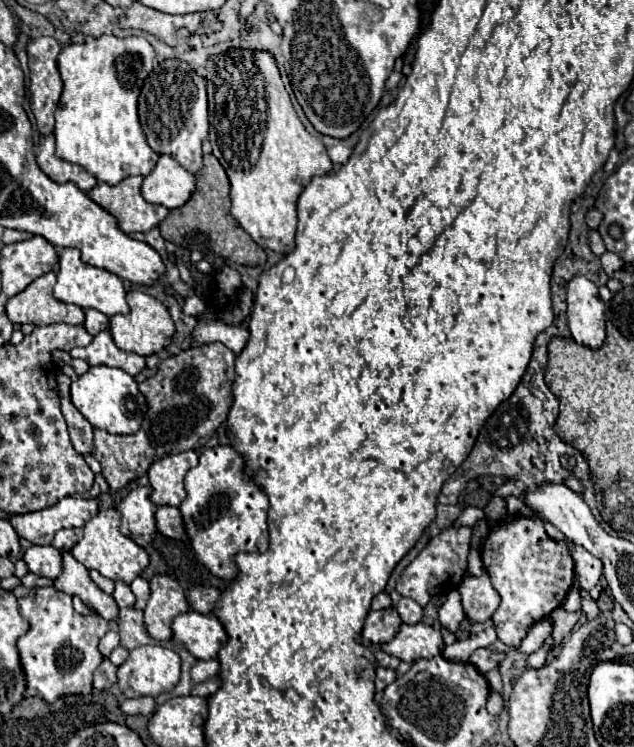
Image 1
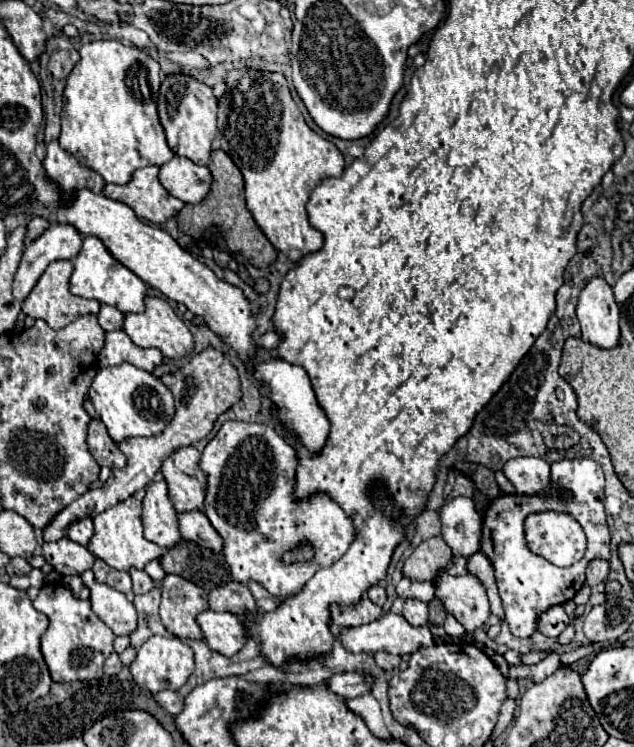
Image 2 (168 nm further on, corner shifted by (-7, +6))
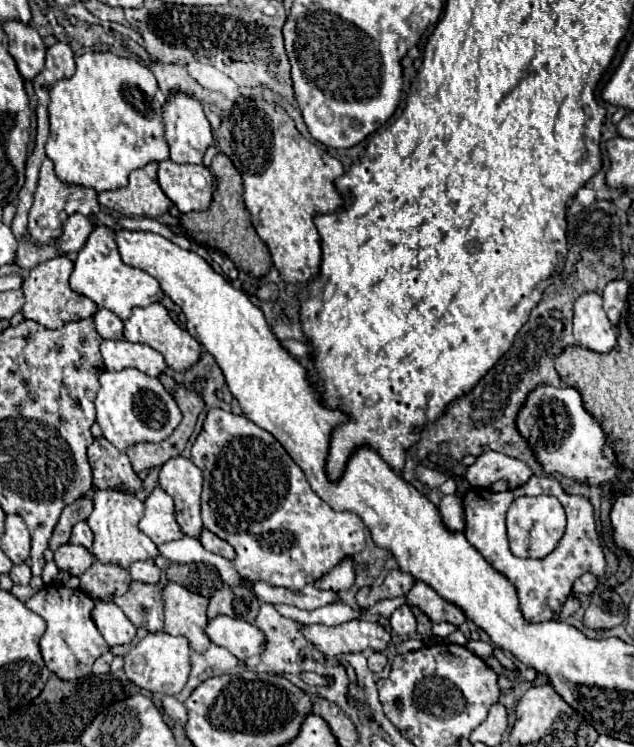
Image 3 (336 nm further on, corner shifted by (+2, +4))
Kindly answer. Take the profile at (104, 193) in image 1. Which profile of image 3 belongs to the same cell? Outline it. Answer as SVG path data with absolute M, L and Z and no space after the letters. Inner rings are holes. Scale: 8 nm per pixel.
M146 164L130 174L130 184L118 190L104 190L98 202L110 212L122 216L150 216L158 218L172 208L172 200L162 192L156 180L158 164Z

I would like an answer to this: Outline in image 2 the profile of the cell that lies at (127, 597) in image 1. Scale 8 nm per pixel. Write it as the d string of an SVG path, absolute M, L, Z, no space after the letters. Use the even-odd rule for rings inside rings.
M129 570L131 578L133 578L133 592L135 594L145 594L153 588L153 580L149 578L149 574L145 570Z

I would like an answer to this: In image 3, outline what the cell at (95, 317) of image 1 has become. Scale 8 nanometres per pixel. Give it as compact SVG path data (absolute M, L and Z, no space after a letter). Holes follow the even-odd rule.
M98 308L98 312L94 314L94 324L102 338L112 338L112 340L122 338L124 322L114 312L110 312L106 308Z

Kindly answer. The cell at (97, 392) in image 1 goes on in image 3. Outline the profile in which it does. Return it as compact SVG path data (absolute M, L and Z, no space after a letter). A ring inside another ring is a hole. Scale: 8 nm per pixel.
M124 368L120 372L106 370L100 374L100 388L96 394L96 422L102 428L102 436L120 452L136 442L166 440L180 420L180 408L158 378L152 378L136 368Z

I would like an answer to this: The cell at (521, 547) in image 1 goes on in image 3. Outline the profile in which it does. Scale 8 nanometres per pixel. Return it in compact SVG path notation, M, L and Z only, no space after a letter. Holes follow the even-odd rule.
M533 475L524 485L514 490L506 492L490 492L486 488L472 488L464 496L464 512L466 512L466 538L468 542L502 574L506 576L518 594L518 606L526 622L530 624L542 624L552 618L562 610L566 598L572 592L572 582L594 568L594 574L598 578L604 576L606 572L606 560L604 552L600 546L598 532L594 528L594 510L592 504L586 496L572 496L564 490L564 486L552 478L552 476ZM537 487L537 488L536 488ZM547 494L556 496L566 514L568 514L568 526L566 526L566 536L560 540L556 546L556 552L552 552L550 558L544 558L540 562L532 560L522 560L516 558L506 542L506 512L510 508L510 502L520 496L537 496Z

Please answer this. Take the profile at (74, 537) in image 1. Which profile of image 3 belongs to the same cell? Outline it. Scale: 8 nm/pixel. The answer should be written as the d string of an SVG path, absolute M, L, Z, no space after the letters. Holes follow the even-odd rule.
M82 520L72 528L72 536L70 536L70 544L80 544L84 548L92 546L92 530L90 526Z

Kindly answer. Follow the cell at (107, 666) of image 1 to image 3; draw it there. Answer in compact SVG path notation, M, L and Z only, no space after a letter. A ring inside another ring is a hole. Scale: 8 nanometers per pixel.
M108 652L108 654L102 654L96 662L94 662L94 668L92 668L92 672L94 674L106 674L108 670L110 670L110 662L112 662L112 652Z

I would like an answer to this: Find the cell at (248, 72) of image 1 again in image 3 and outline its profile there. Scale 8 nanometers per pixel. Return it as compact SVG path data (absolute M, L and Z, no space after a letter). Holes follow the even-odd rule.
M246 96L240 104L234 104L230 116L226 116L216 132L216 140L220 150L232 160L236 170L244 180L244 202L252 216L252 224L268 246L272 254L272 262L282 274L286 282L306 284L318 274L320 268L320 236L312 222L316 214L334 212L340 206L340 196L334 188L334 180L344 174L342 164L322 150L316 144L310 144L298 130L294 120L274 102L266 102L262 98Z

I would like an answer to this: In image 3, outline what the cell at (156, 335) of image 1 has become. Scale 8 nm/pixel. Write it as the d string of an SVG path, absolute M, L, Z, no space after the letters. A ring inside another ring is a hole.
M154 302L150 306L146 306L146 308L134 308L132 316L124 322L124 338L128 342L148 344L154 350L158 350L172 370L188 370L200 356L200 344L188 334L188 330L182 330L170 318L168 310L160 302Z

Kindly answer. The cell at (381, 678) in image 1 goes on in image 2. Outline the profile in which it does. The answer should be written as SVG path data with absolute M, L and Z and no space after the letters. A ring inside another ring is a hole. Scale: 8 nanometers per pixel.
M357 672L331 674L327 678L327 688L341 698L355 698L371 690L371 680L365 674Z

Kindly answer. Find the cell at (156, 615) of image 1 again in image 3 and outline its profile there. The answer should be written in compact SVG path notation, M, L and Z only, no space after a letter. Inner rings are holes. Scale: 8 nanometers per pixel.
M168 582L162 590L164 602L164 632L184 636L194 652L204 652L210 646L204 634L208 598L186 590L176 582Z

